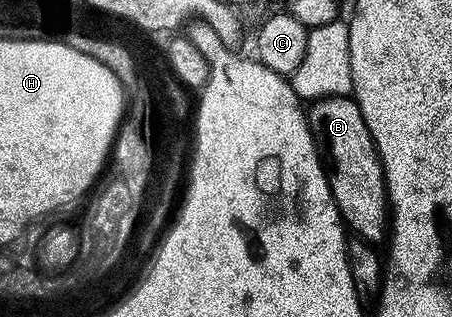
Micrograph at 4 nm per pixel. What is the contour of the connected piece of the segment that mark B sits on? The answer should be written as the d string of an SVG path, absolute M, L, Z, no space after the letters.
M352 96L320 97L308 106L307 116L317 151L325 164L325 173L329 176L331 195L335 199L337 209L341 212L342 222L354 238L367 241L377 247L386 240L391 224L389 193L385 190L385 172L377 154L375 143L371 139L371 131L367 131L367 123L363 123L363 111Z

